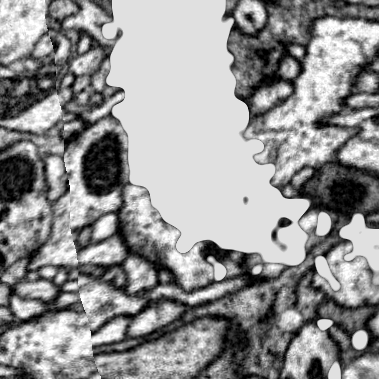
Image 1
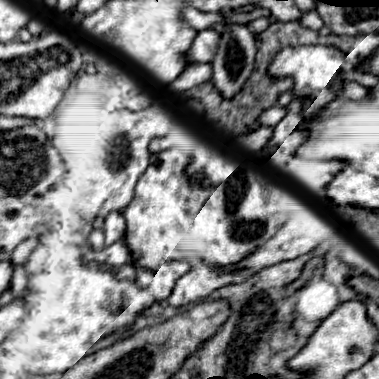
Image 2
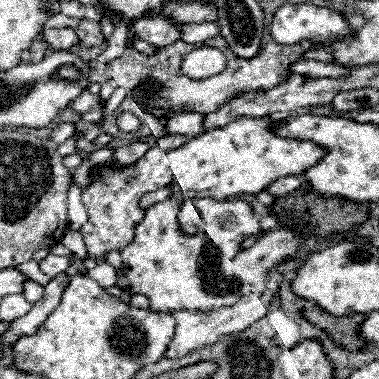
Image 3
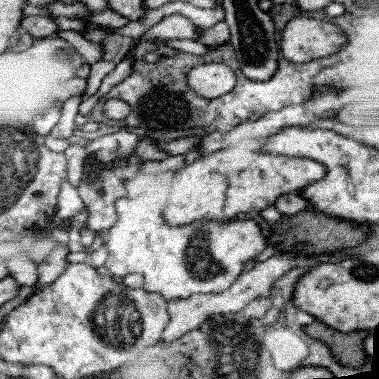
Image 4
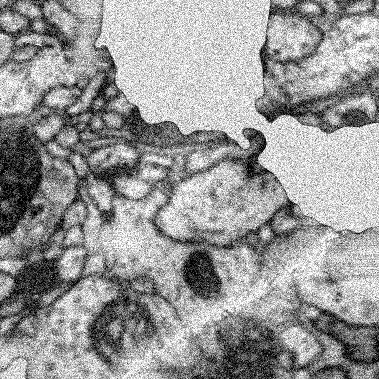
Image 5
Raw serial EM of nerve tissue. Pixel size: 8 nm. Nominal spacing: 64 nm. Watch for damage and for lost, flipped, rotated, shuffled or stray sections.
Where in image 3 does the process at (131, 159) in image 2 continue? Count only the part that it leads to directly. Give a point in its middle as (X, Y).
(113, 199)

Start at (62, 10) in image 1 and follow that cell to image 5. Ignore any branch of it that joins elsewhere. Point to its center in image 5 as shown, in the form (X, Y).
(11, 21)

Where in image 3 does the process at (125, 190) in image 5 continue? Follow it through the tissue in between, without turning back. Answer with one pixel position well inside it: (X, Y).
(163, 194)

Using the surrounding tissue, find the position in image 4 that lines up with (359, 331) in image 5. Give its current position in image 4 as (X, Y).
(339, 338)

